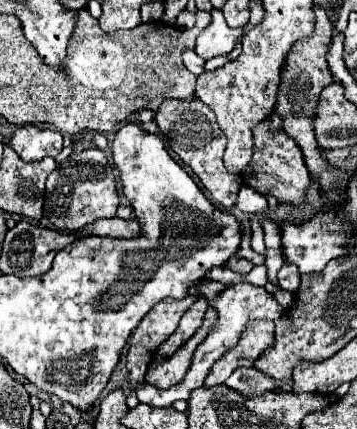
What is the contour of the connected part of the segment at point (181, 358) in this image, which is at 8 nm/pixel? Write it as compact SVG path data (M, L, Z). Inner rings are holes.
M208 306L200 330L196 330L196 334L184 346L180 346L180 350L176 350L176 354L172 354L172 358L154 356L148 370L146 370L144 382L152 384L156 388L170 388L170 386L176 386L178 382L182 382L190 364L192 364L196 346L208 336L208 332L212 330L212 326L216 322L218 322L218 314L212 306Z

